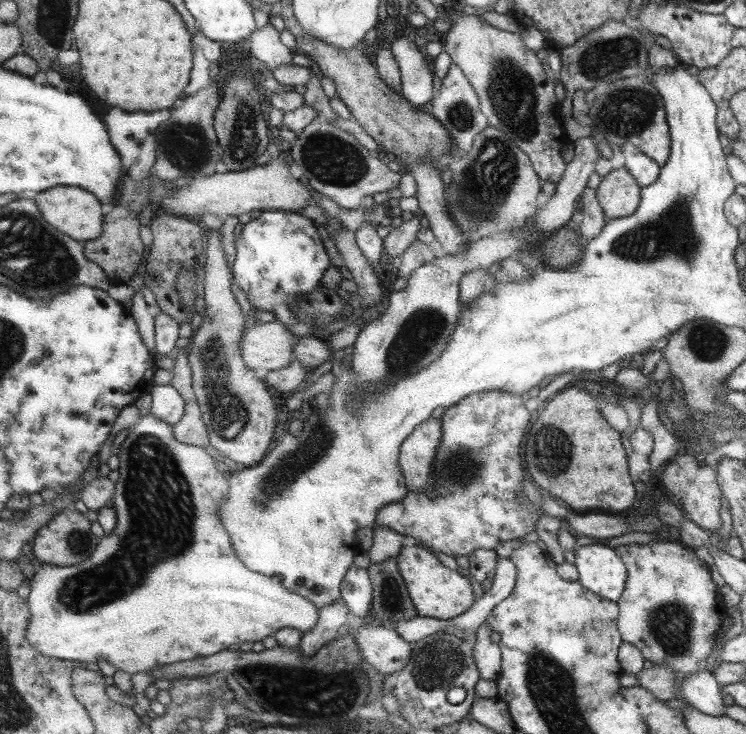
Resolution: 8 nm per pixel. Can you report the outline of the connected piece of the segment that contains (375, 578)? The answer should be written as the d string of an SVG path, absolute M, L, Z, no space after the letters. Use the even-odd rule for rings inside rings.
M396 558L381 564L370 564L365 572L370 579L372 593L368 616L363 621L389 627L397 620L407 620L418 614L398 570Z

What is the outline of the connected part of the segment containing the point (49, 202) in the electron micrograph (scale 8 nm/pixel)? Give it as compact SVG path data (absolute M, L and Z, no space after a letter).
M57 186L47 192L38 193L37 204L43 210L43 216L49 224L57 226L61 232L65 232L71 238L79 242L87 242L99 238L104 233L104 216L101 199L91 191L78 186Z

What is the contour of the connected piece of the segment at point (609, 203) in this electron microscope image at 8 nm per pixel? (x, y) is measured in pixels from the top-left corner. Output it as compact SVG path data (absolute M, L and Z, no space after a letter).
M625 167L611 169L602 176L595 191L607 219L629 217L638 208L639 185Z

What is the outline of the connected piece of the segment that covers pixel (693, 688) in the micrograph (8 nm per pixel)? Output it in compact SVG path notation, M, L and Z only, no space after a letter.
M704 669L688 674L680 686L680 691L683 699L695 710L711 717L719 717L724 714L726 707L721 699L722 687L717 684L713 674Z

